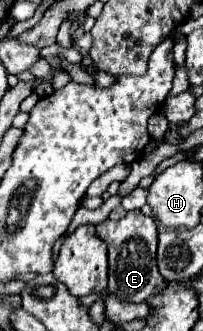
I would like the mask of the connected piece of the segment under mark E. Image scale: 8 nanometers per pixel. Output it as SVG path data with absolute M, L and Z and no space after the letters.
M130 210L118 222L102 222L96 226L98 236L108 244L108 262L110 262L110 282L108 292L122 302L144 302L150 296L156 296L166 288L164 278L158 272L156 262L152 262L152 252L158 248L158 228L150 216L144 216L140 210Z

